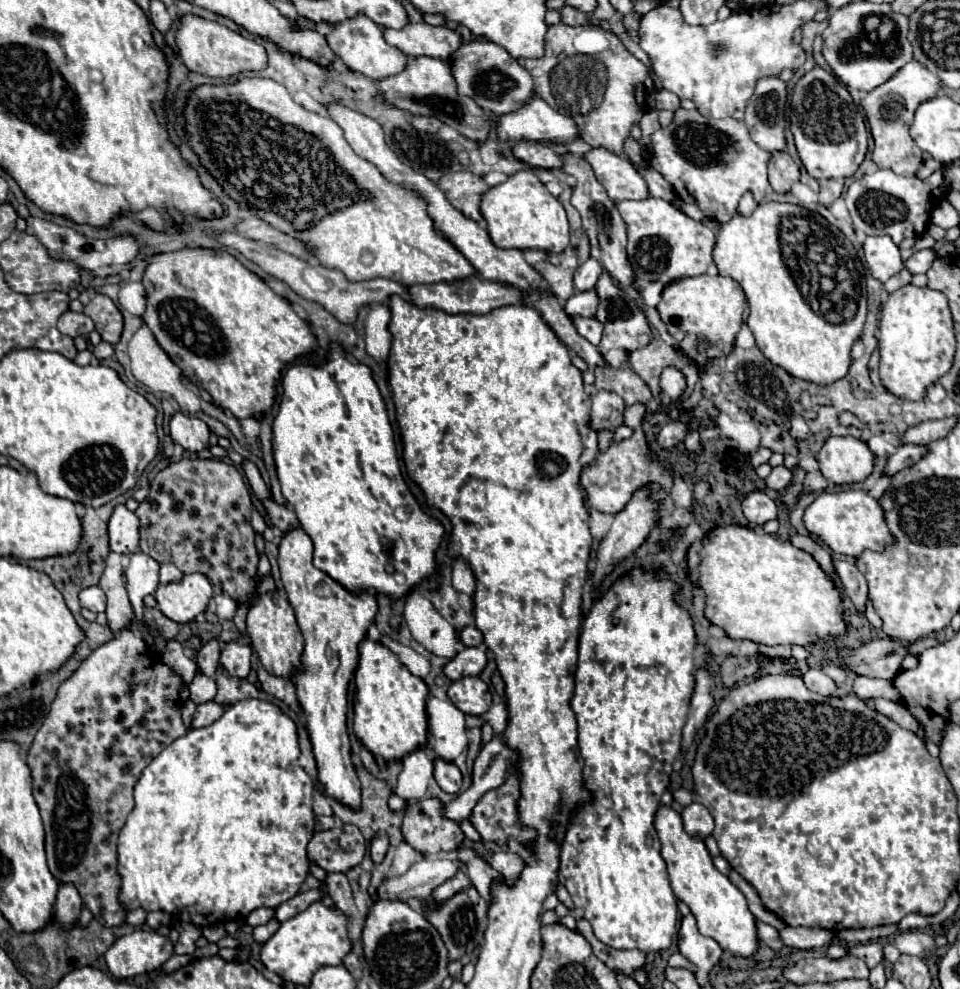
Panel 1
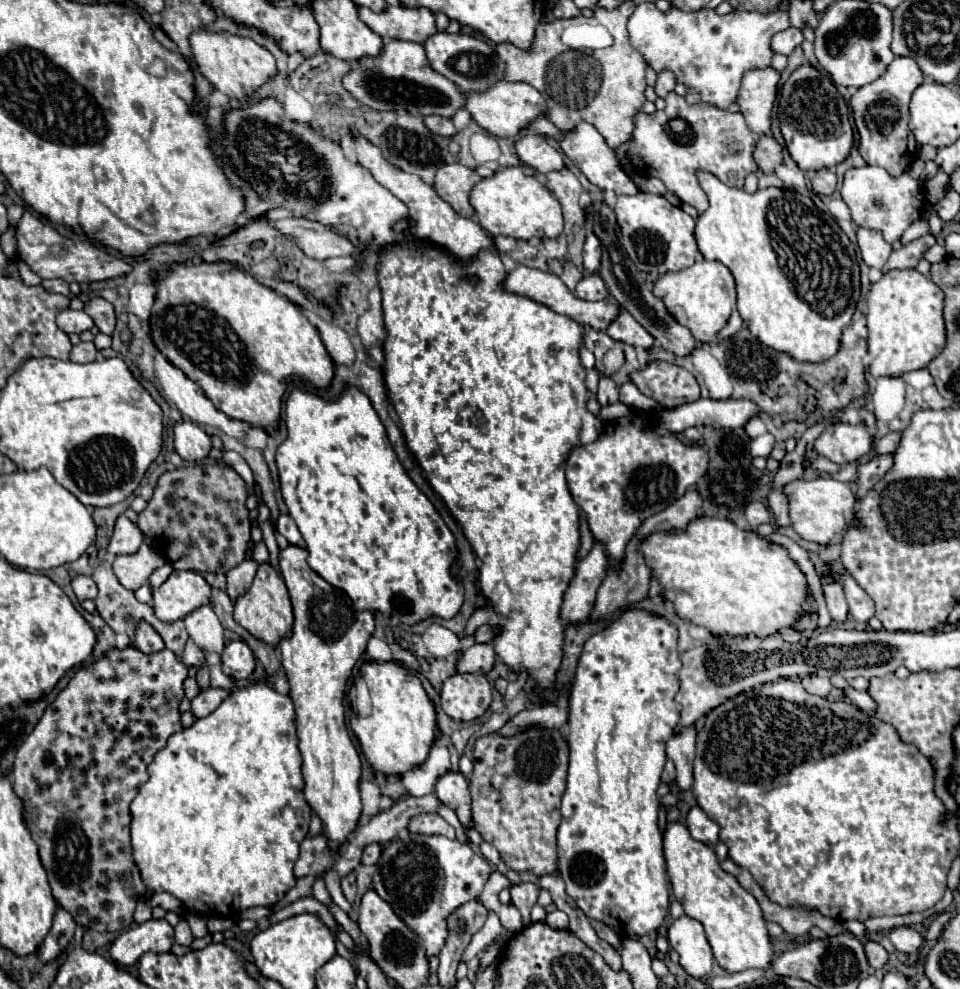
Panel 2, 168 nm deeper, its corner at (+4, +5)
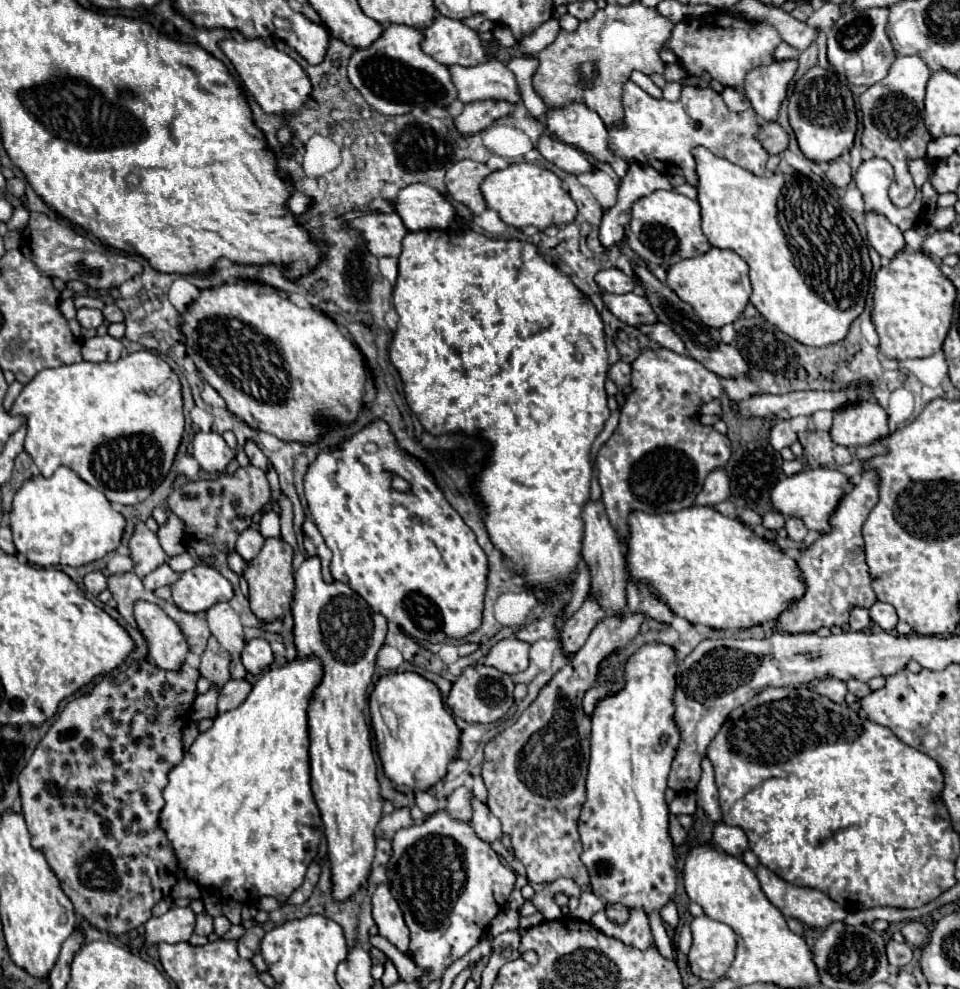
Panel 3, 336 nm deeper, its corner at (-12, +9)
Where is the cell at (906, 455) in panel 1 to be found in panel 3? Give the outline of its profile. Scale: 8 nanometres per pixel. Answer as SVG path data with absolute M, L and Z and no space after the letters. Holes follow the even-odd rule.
M866 471L858 485L846 493L830 517L830 531L808 545L796 559L800 577L806 585L802 599L794 601L778 619L778 627L784 633L816 633L820 627L842 627L848 623L854 607L870 609L876 603L876 593L870 585L868 565L864 561L862 525L870 509L878 503L878 477L874 471Z

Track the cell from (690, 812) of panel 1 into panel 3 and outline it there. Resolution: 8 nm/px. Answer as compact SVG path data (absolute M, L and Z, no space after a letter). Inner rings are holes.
M718 823L714 827L714 843L734 857L742 857L742 853L748 851L746 833L740 827L728 827L724 823Z

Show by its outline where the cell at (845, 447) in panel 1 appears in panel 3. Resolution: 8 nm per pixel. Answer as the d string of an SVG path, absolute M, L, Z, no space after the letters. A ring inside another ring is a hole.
M860 401L834 409L830 437L844 447L870 445L890 433L888 415L876 401Z

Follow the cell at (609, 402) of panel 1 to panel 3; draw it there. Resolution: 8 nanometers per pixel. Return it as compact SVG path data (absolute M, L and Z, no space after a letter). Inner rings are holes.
M624 361L614 363L614 365L608 369L608 377L616 383L618 389L630 385L630 365L624 363Z

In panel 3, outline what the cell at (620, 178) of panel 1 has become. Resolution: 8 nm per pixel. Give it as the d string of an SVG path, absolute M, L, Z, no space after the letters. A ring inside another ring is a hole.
M570 103L566 107L548 109L544 125L562 143L568 143L598 161L612 163L614 155L608 147L608 129L596 111L590 111L584 103Z

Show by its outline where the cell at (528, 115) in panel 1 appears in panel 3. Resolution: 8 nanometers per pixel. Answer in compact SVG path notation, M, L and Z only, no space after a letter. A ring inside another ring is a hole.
M488 57L488 61L474 67L450 65L448 71L462 103L484 99L506 99L510 103L520 103L520 91L516 87L514 73L498 59Z

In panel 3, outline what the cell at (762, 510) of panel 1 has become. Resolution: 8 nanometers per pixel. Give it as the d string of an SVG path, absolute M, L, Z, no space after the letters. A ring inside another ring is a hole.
M770 511L770 513L766 513L766 515L764 515L762 525L764 525L766 529L778 531L778 529L782 529L782 527L786 525L786 519L784 519L784 515L776 515L776 511Z

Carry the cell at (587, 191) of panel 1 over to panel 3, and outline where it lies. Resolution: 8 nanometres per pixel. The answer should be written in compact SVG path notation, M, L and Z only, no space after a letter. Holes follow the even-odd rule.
M636 267L636 277L638 281L642 283L644 291L646 291L646 299L648 303L652 303L652 309L656 311L658 319L666 325L670 325L678 335L680 339L686 343L686 349L688 349L688 355L694 357L696 361L700 361L706 369L710 369L712 373L716 373L718 377L726 377L726 379L736 379L736 377L746 377L748 375L748 363L742 359L740 351L736 351L732 345L726 345L722 343L720 339L720 333L718 329L714 327L708 327L702 323L702 319L692 311L692 307L684 301L678 299L678 295L662 281L658 281L646 267Z

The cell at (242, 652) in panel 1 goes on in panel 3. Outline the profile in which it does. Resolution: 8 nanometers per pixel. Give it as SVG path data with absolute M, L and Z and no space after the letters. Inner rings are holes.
M266 639L248 641L244 651L242 651L242 663L244 663L246 671L252 673L252 675L264 673L274 663L274 655L272 655L270 643Z

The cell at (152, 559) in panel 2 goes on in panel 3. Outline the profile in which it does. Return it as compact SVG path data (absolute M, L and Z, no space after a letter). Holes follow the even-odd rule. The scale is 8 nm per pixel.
M182 553L182 555L176 555L172 559L168 559L168 565L176 571L176 573L184 573L188 569L192 569L196 565L196 561L188 555L188 553Z

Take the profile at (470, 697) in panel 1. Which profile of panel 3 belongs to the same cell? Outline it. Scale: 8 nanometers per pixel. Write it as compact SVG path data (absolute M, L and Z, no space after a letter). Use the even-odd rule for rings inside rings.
M474 665L462 671L462 675L458 677L458 681L452 685L452 691L446 699L446 705L452 709L452 713L460 719L464 719L466 723L494 723L498 719L502 719L508 709L514 705L514 681L510 675L494 669L494 667L486 667L486 665Z

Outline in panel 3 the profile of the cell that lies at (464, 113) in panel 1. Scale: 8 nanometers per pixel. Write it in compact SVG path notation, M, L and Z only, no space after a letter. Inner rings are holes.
M396 23L388 25L368 49L356 49L350 55L348 79L362 93L366 103L382 115L410 113L410 107L418 103L446 107L458 97L448 69L420 49L420 31Z

